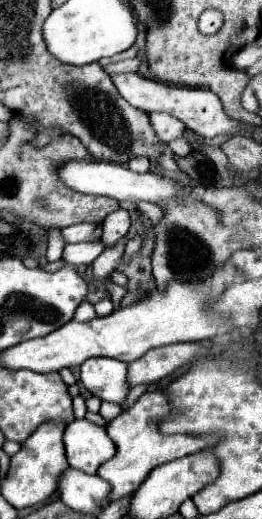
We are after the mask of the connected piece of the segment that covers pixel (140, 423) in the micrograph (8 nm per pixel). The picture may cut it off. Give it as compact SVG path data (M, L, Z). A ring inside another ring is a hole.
M162 390L144 392L130 410L122 412L120 416L116 416L108 424L106 432L112 438L112 442L116 442L116 454L110 460L106 460L96 472L100 478L104 478L112 486L106 502L130 496L144 482L144 478L148 476L148 472L152 468L156 468L160 464L166 464L168 460L176 460L180 456L188 456L188 454L200 452L200 450L204 450L204 448L208 448L208 446L212 446L216 442L212 436L206 436L206 438L188 436L188 434L162 436L158 432L158 420L168 414L168 408L170 406L168 406L166 396L164 396Z

